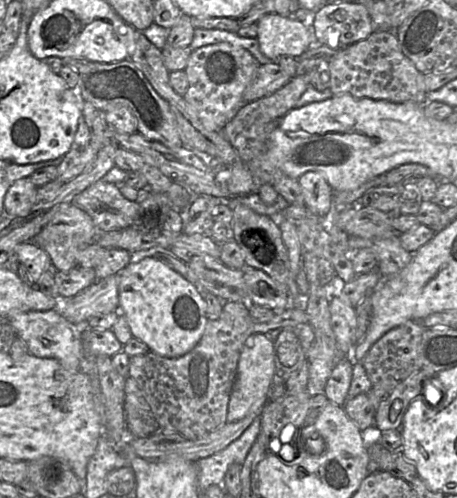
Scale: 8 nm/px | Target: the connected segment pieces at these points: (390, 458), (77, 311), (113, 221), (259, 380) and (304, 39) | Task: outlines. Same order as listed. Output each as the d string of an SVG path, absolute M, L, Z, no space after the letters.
M381 443L367 444L370 459L376 462L379 469L391 473L393 476L411 482L418 476L414 464L408 461L401 450L389 450Z
M118 274L95 280L72 298L60 301L57 308L72 325L87 321L92 316L117 311L118 286Z
M103 179L76 195L73 204L91 217L99 232L132 227L139 217L139 204L123 197L118 185Z
M252 333L244 343L238 361L237 376L228 405L227 422L241 420L250 413L263 409L268 402L274 371L274 342L264 333Z
M268 13L259 19L257 26L260 51L277 64L281 56L300 56L315 41L313 26L306 27L295 17Z

